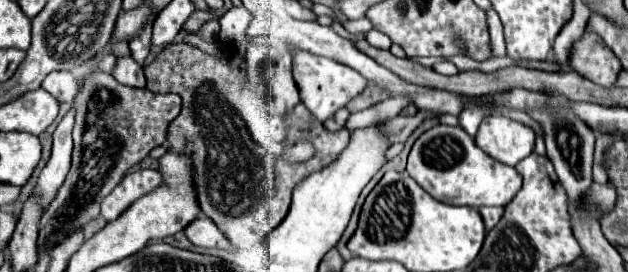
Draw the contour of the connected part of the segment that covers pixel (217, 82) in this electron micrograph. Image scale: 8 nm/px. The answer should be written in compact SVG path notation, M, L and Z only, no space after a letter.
M170 44L166 46L158 58L144 68L148 88L152 92L174 92L182 96L182 112L176 116L174 122L170 122L166 132L166 142L170 146L170 152L174 154L186 154L192 162L192 178L194 178L194 190L200 204L202 214L206 214L228 238L236 248L250 248L262 240L268 238L268 234L284 220L288 214L290 202L292 202L292 190L294 184L298 184L302 178L308 178L310 174L318 172L320 168L328 166L338 158L338 154L348 146L348 130L328 132L324 126L318 130L312 130L312 140L316 146L316 156L302 164L286 164L280 158L280 152L284 144L272 142L266 144L266 140L258 138L258 118L254 114L246 114L244 102L242 102L242 86L246 84L246 66L244 58L240 54L230 54L224 60L212 58L206 52L202 52L196 46L190 44Z

